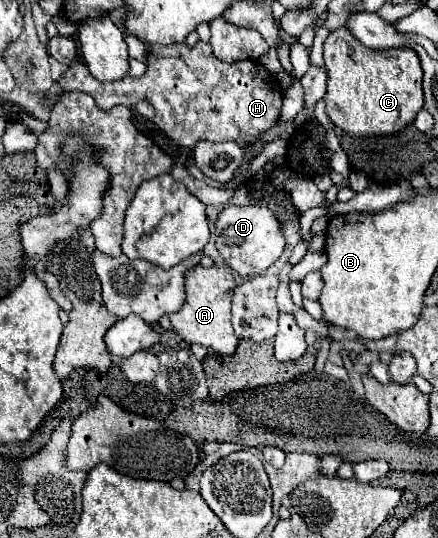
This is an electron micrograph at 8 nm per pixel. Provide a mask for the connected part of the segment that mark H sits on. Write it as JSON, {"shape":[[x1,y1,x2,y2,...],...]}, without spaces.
{"shape":[[198,41,194,47,188,47,186,43,176,43,176,45,146,45,148,49,148,71,144,73,144,77,124,77,116,83,98,83,98,79,94,79,88,71,88,67,80,67,80,65,70,65,66,69,66,73,58,79,58,83,62,85,64,91,84,91,88,95,92,95,98,103,98,107,102,109,112,109,114,105,125,105,126,107,132,107,140,101,140,99,146,99,154,105,156,109,156,117,154,117,154,123,158,125,158,129,162,129,170,139,174,139,178,145,182,147,194,147,198,143,198,139,210,139,210,141,238,141,240,145,242,143,248,143,250,139,256,139,260,133,264,133,266,129,270,129,272,125,276,125,278,117,280,117,280,107,282,107,282,87,280,87,280,81,276,77,272,77,264,65,256,63,256,61,238,61,238,63,226,63,226,61,220,61,218,57,214,57,214,51,210,47,210,43,204,43,204,41]]}

